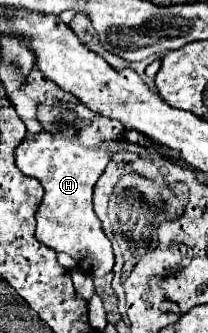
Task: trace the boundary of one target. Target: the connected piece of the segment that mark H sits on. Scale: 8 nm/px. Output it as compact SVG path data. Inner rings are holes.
M26 133L24 141L16 147L16 165L28 175L36 177L44 187L44 199L36 211L36 239L58 251L76 259L78 269L90 277L104 277L114 267L114 253L110 239L104 235L100 219L92 209L92 189L98 177L104 173L112 155L118 151L138 153L144 159L168 159L180 167L188 167L184 161L174 159L156 143L142 147L128 141L106 141L102 147L84 147L78 141L58 135L58 133Z

